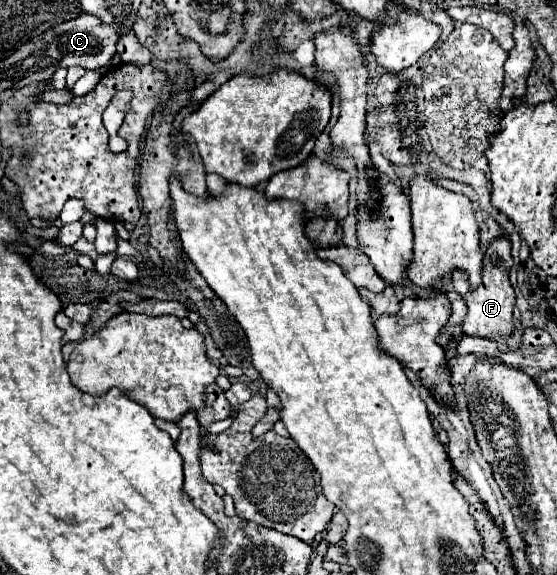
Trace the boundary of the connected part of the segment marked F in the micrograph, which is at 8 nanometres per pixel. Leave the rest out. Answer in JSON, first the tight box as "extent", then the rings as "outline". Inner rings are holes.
{"extent":[452,238,514,338],"outline":[[[498,238],[494,240],[486,254],[484,254],[484,266],[482,266],[482,282],[476,290],[470,290],[466,284],[466,276],[462,272],[456,272],[452,276],[452,286],[454,290],[464,298],[468,306],[466,320],[462,324],[464,334],[468,336],[478,336],[478,338],[494,338],[496,334],[502,338],[508,338],[514,330],[512,326],[512,306],[514,306],[514,290],[508,280],[508,272],[512,268],[512,256],[510,256],[510,240],[508,238]]]}

